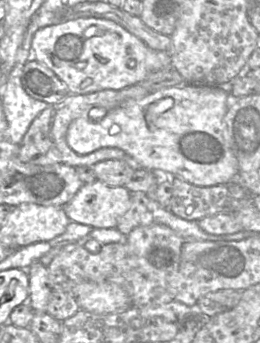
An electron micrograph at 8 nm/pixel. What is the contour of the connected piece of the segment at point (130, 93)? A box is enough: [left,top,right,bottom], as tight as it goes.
[18,84,150,167]

